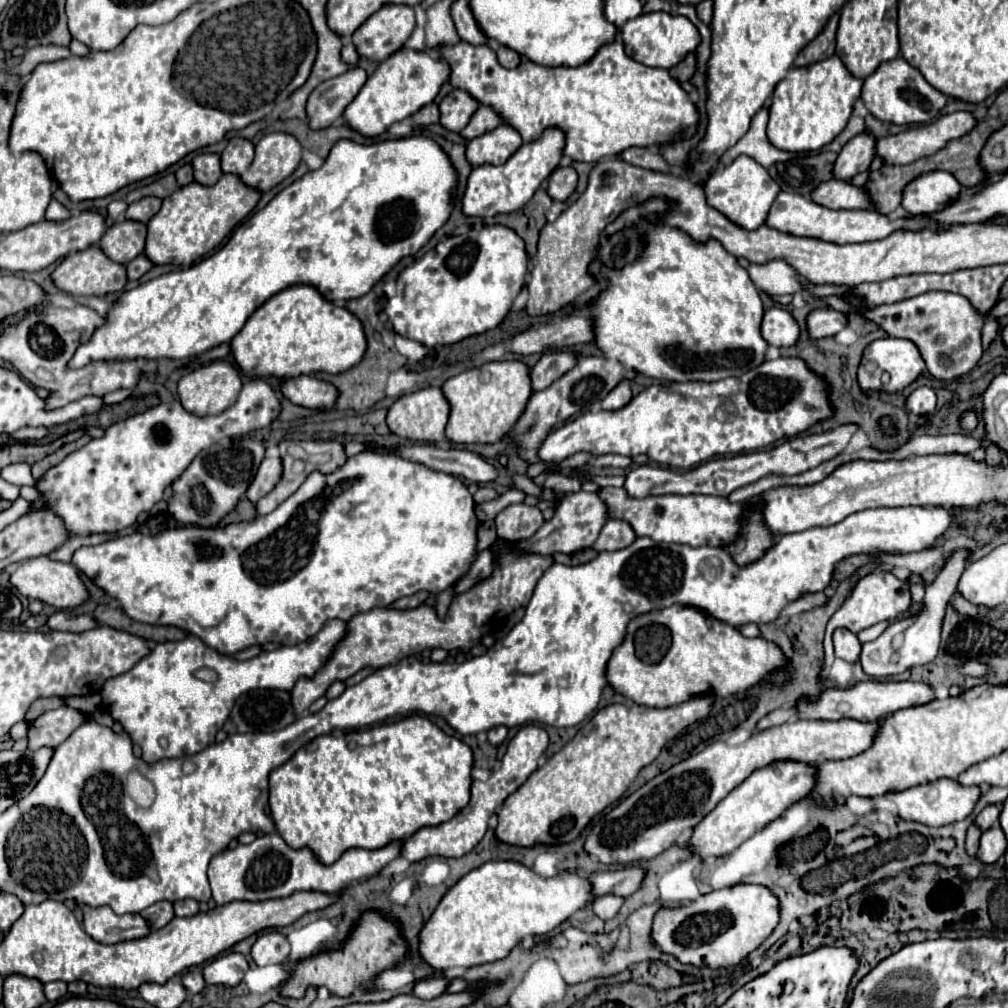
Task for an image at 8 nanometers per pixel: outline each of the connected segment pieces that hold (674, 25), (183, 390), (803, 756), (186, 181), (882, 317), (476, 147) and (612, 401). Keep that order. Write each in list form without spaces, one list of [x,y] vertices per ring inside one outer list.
[[[664,11],[656,13],[644,13],[636,19],[630,19],[622,29],[620,29],[626,53],[636,59],[642,65],[648,67],[662,67],[662,69],[672,69],[676,67],[688,53],[694,53],[698,49],[698,43],[702,41],[698,35],[698,29],[686,19],[684,15],[670,15]]]
[[[212,361],[208,365],[202,365],[194,369],[190,375],[184,375],[178,383],[178,395],[180,403],[186,411],[194,415],[218,415],[224,409],[228,409],[240,395],[242,379],[240,371],[230,361]]]
[[[854,719],[840,721],[796,721],[754,733],[740,745],[716,741],[698,755],[692,755],[668,771],[660,773],[638,791],[622,799],[610,813],[596,819],[588,831],[584,849],[602,863],[634,865],[650,861],[678,837],[698,825],[734,787],[738,787],[756,769],[778,761],[798,761],[816,765],[828,759],[848,759],[872,745],[876,723],[860,723]]]
[[[182,165],[178,171],[176,171],[176,177],[178,177],[178,185],[184,187],[184,185],[190,185],[194,181],[194,171],[192,171],[192,165]]]
[[[928,291],[918,297],[880,305],[876,309],[866,309],[862,299],[848,299],[850,305],[862,307],[866,317],[882,327],[890,337],[904,337],[916,343],[926,361],[926,369],[934,379],[940,381],[954,381],[974,369],[974,365],[982,357],[982,343],[980,343],[980,329],[984,315],[980,315],[966,297],[956,293],[942,293],[942,291]]]
[[[502,123],[500,127],[474,137],[470,143],[466,143],[466,159],[474,165],[502,165],[518,147],[522,145],[520,133],[508,125]]]
[[[622,381],[620,385],[616,385],[608,397],[602,401],[602,409],[606,411],[618,411],[622,407],[626,407],[632,399],[632,393],[630,393],[630,383],[628,381]]]

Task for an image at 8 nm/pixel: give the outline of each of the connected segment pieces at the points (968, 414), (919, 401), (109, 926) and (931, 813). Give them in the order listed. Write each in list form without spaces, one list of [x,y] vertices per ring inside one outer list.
[[[966,409],[962,415],[960,415],[960,427],[964,431],[974,431],[976,429],[976,411],[974,409]]]
[[[918,387],[912,391],[912,395],[906,399],[908,413],[914,413],[918,417],[926,417],[934,413],[936,409],[936,393],[932,387]]]
[[[106,905],[96,909],[84,907],[84,929],[94,941],[106,945],[142,939],[152,931],[150,923],[140,913],[116,915]]]
[[[938,779],[928,785],[916,785],[900,793],[890,793],[886,797],[898,805],[902,819],[918,821],[928,827],[942,827],[942,825],[950,825],[966,819],[972,813],[978,799],[982,797],[982,787],[962,787],[954,779]]]

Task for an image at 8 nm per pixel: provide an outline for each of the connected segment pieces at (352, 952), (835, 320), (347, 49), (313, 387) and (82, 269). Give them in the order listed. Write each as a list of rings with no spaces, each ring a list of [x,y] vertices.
[[[364,913],[358,921],[358,927],[352,931],[344,949],[326,951],[312,959],[306,959],[296,965],[290,981],[282,987],[282,995],[286,997],[302,997],[308,985],[322,987],[326,985],[334,995],[346,997],[356,989],[370,989],[370,979],[380,971],[394,967],[406,953],[406,943],[398,935],[398,925],[384,919],[378,913]]]
[[[816,309],[808,315],[808,331],[810,331],[810,337],[814,339],[834,337],[846,325],[848,325],[848,315],[842,311]]]
[[[346,39],[346,45],[344,45],[344,49],[342,49],[342,59],[344,59],[348,65],[356,65],[358,59],[360,59],[360,55],[358,55],[354,43],[348,41],[348,39]]]
[[[312,375],[282,379],[280,393],[286,399],[290,399],[292,403],[302,405],[302,407],[310,407],[310,409],[318,409],[318,407],[330,409],[336,401],[336,395],[338,395],[334,385],[320,381]]]
[[[92,245],[86,251],[78,251],[64,257],[62,263],[54,269],[52,279],[56,287],[66,293],[72,293],[76,297],[90,297],[90,295],[106,295],[106,293],[122,291],[128,281],[128,275],[122,263],[114,263],[110,257],[104,255],[104,251],[98,245]]]

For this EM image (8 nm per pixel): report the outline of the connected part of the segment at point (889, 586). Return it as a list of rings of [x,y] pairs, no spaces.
[[[890,571],[870,573],[864,579],[860,579],[858,585],[854,587],[852,595],[842,603],[842,607],[828,621],[823,641],[824,661],[820,678],[824,680],[829,676],[830,667],[835,659],[832,635],[836,629],[848,629],[852,633],[860,633],[862,629],[872,627],[872,625],[876,625],[880,621],[888,621],[888,619],[894,621],[894,619],[898,619],[900,615],[910,611],[910,607],[912,607],[912,593],[910,593],[908,583],[900,581]]]

